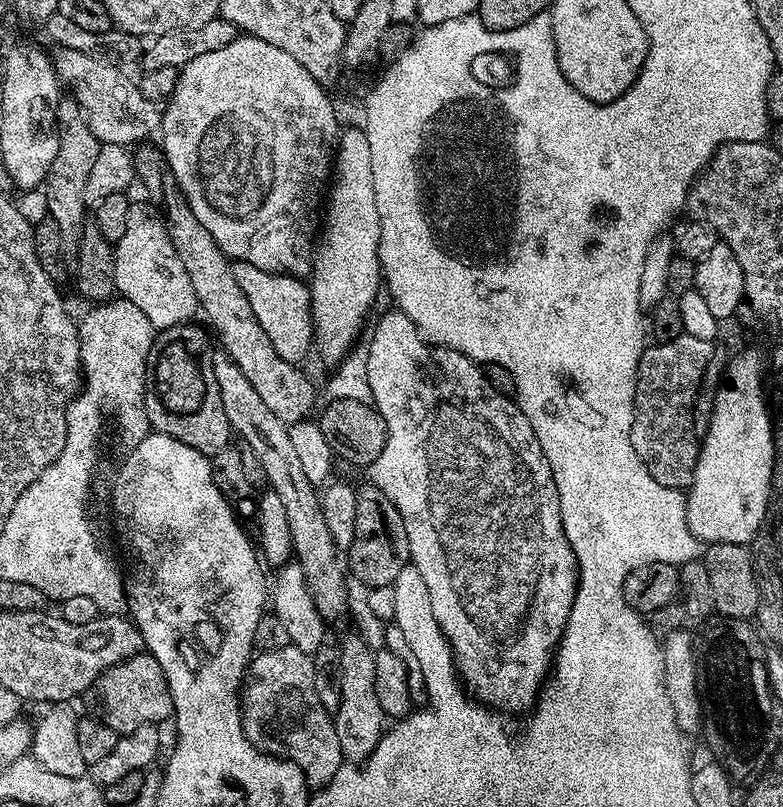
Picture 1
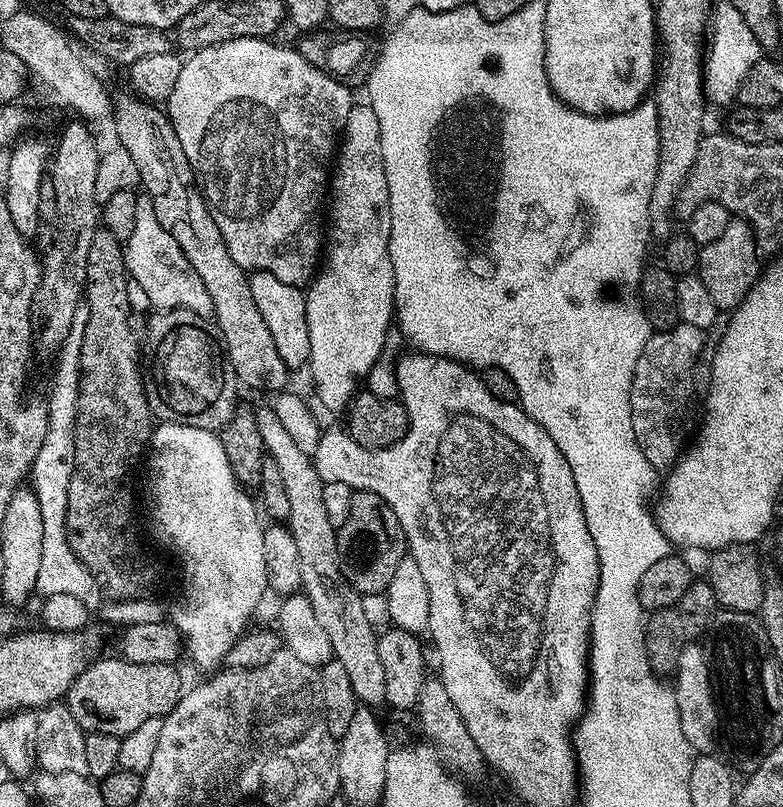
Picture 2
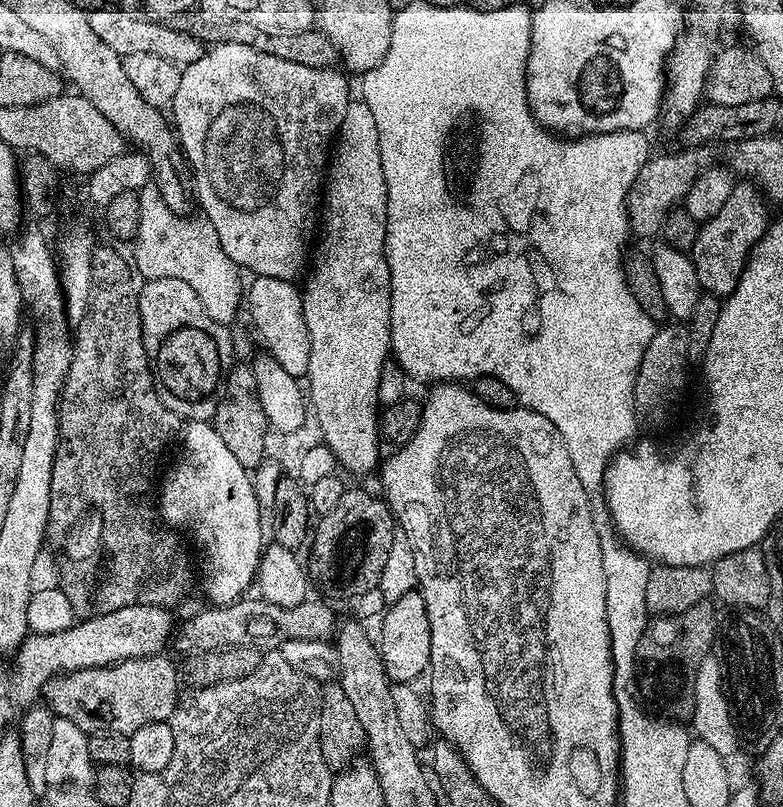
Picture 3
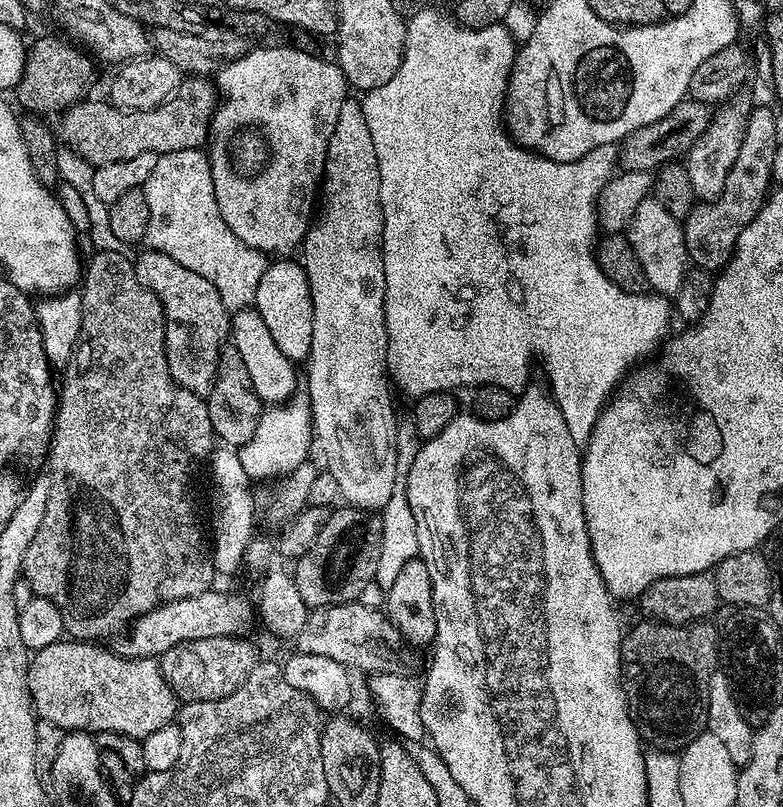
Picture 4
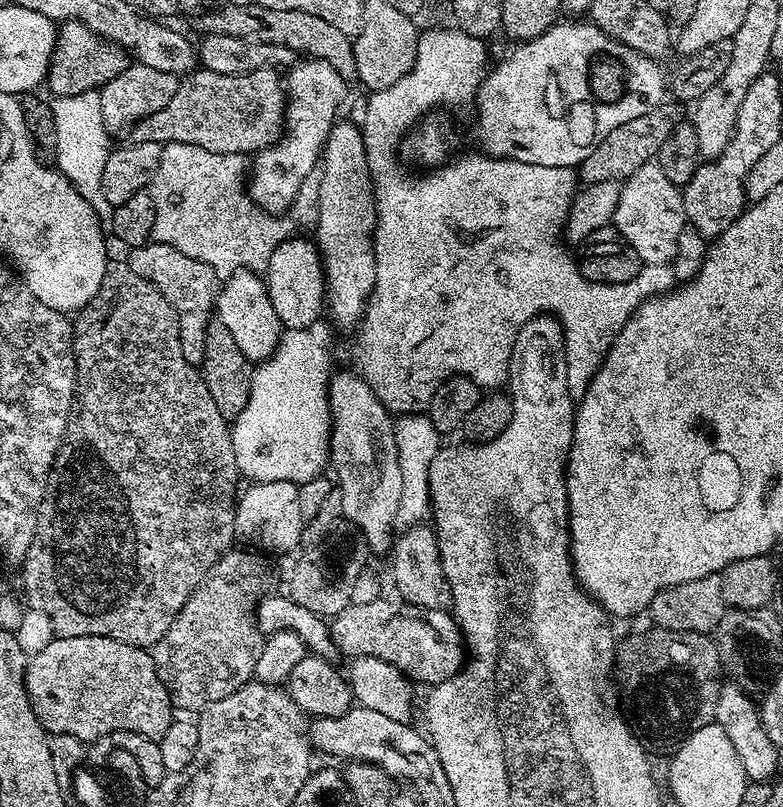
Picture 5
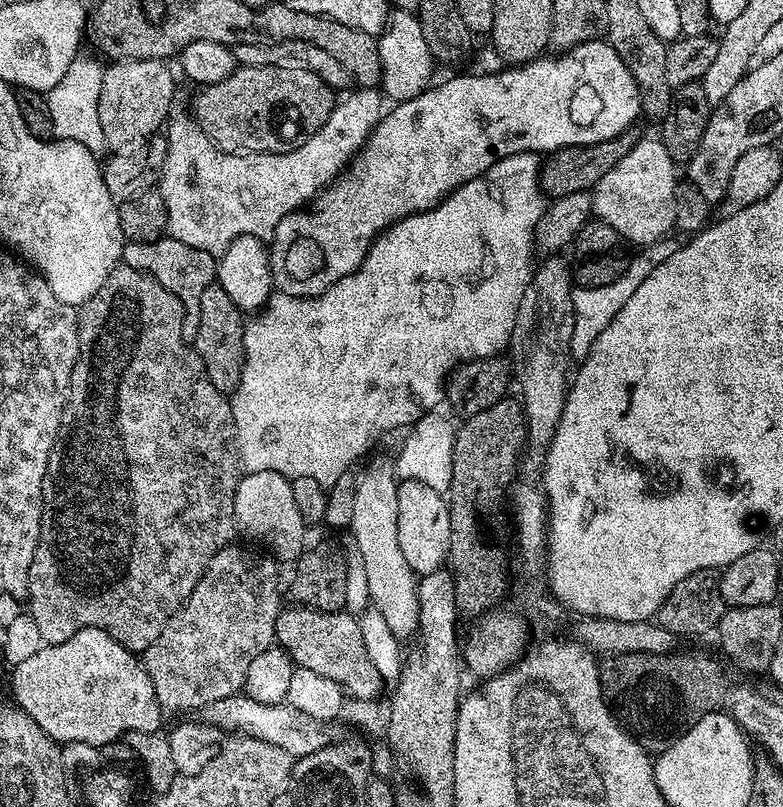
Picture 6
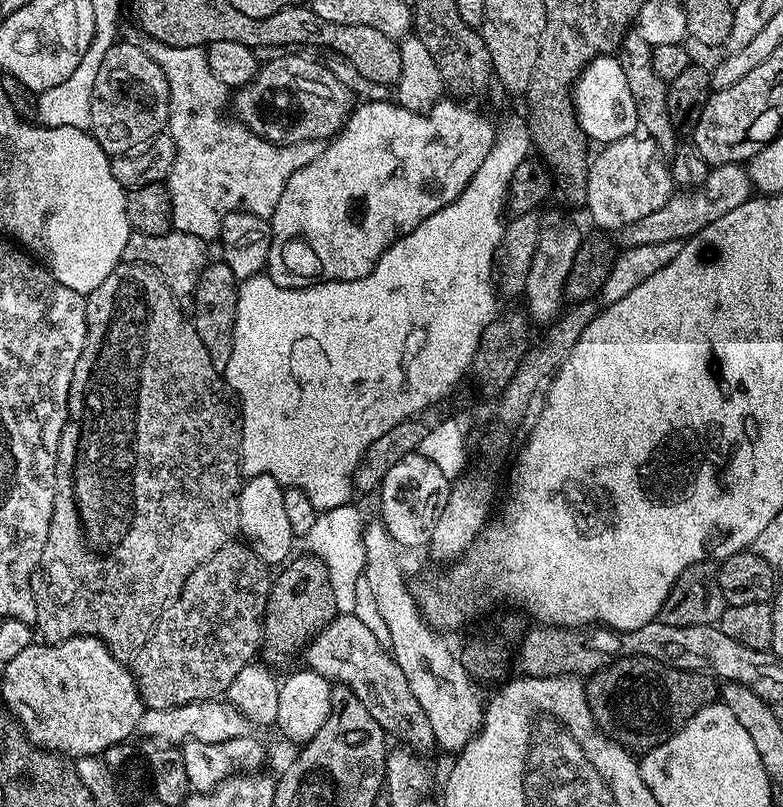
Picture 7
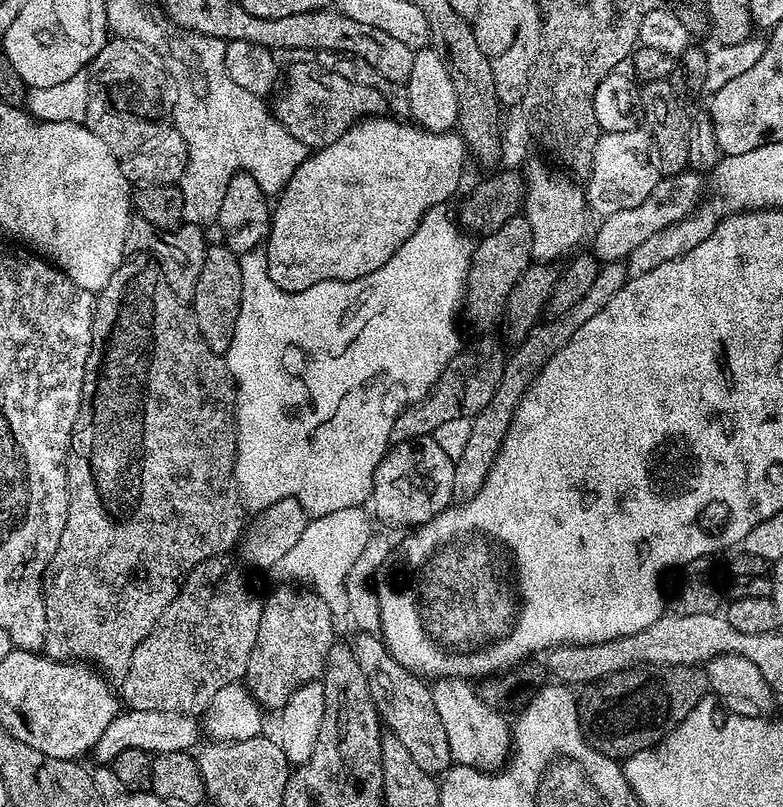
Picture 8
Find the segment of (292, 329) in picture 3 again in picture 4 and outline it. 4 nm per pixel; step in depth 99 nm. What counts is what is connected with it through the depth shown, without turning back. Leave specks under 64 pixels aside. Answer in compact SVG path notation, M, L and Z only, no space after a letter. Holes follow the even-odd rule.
M292 258L273 259L265 267L256 287L254 307L262 322L266 322L266 330L270 330L274 346L278 346L278 350L282 350L282 354L286 354L286 358L294 362L307 361L310 354L313 310L303 263L296 261L295 264Z

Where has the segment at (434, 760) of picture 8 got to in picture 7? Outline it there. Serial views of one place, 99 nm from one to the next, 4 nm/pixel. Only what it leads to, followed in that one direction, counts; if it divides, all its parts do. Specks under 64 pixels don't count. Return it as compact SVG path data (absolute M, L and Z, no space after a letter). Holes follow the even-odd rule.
M353 614L337 615L330 623L317 632L308 642L308 647L302 653L302 660L305 660L307 667L313 672L322 674L329 682L336 686L343 686L350 689L358 698L362 698L362 706L374 714L374 722L384 727L385 733L396 736L404 736L404 740L413 749L433 747L436 744L434 730L430 730L430 722L422 706L418 704L418 698L414 698L410 690L410 682L406 682L406 674L402 674L402 666L392 656L387 647L379 644L378 638Z

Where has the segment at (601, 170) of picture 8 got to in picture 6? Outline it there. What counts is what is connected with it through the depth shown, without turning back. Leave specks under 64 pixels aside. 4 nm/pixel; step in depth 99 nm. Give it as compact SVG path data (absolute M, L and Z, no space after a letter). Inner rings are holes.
M659 138L637 139L636 144L626 156L597 182L595 188L591 189L593 213L603 223L611 226L619 236L623 236L629 245L647 246L655 240L665 239L669 235L668 231L676 228L675 188L678 183L676 168L678 168L677 161L673 160L672 155Z

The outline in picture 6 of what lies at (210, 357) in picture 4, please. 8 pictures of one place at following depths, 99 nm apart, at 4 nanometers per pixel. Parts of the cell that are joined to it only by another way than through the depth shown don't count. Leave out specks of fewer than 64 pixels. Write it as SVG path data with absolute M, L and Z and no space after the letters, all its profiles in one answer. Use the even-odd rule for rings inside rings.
M161 238L154 242L138 242L137 244L128 242L124 245L122 260L127 267L137 268L138 271L144 272L148 276L153 276L158 283L170 294L174 294L177 301L184 304L185 309L196 310L200 307L202 290L209 288L216 280L217 257L206 250L198 250L194 246L186 246L186 242L178 242L171 238Z

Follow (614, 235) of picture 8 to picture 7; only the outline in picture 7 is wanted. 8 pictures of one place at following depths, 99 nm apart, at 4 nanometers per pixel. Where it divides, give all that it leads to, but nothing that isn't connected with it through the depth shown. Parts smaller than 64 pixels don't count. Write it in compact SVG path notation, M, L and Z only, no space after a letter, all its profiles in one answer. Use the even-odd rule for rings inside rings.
M717 164L709 171L704 183L691 190L677 191L662 210L654 210L654 214L646 214L646 218L640 218L638 222L626 225L619 229L618 240L624 248L634 246L655 246L655 244L668 244L671 240L683 242L698 234L706 226L718 222L722 214L730 214L742 202L752 199L754 185L752 177L744 164Z

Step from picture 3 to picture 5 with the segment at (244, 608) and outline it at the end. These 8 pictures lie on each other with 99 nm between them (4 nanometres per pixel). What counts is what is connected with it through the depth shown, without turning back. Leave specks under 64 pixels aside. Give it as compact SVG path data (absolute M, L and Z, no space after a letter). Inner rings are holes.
M380 597L374 602L368 602L368 604L352 603L344 608L339 615L333 617L330 624L331 637L341 653L356 654L360 656L359 658L379 658L398 668L411 681L426 682L430 684L429 686L440 685L442 681L456 676L460 672L466 662L466 652L464 656L466 644L462 636L457 640L451 640L451 635L446 630L441 633L439 640L435 640L439 633L437 627L433 627L430 623L414 616L394 614L393 608L385 602L386 600Z

